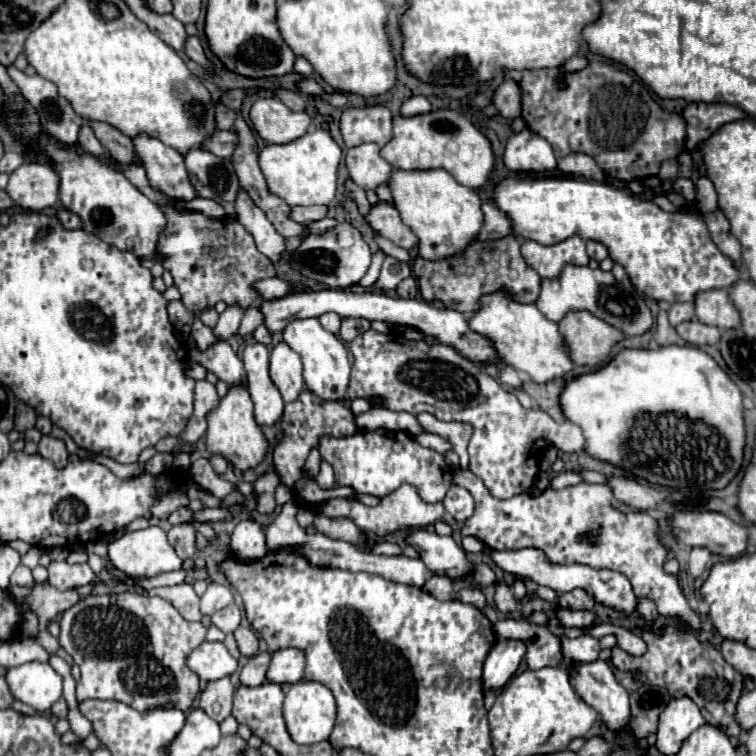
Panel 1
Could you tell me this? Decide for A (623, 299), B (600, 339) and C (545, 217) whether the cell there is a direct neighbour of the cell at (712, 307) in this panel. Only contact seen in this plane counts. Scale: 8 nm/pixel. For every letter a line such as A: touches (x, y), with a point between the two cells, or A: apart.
A: apart
B: apart
C: touches (707, 290)

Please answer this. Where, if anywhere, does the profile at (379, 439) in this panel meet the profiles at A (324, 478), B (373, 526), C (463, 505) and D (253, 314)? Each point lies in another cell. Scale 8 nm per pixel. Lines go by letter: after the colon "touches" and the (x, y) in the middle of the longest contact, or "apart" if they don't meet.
A: touches (332, 469)
B: touches (416, 491)
C: touches (446, 492)
D: apart

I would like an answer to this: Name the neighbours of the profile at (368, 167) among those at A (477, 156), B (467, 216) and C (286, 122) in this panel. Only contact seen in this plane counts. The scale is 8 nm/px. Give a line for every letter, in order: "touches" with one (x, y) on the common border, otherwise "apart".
A: touches (385, 159)
B: touches (390, 175)
C: apart

